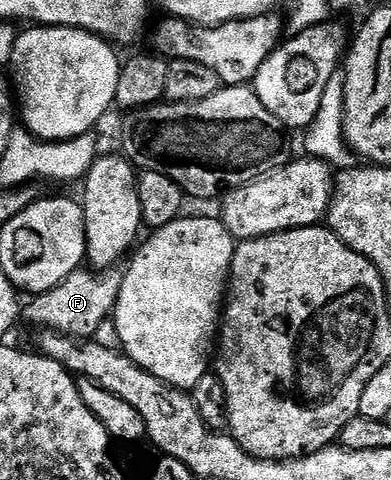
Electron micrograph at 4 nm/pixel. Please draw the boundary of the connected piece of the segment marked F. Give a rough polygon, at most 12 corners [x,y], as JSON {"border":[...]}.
{"border":[[120,268],[76,269],[23,317],[42,330],[98,336],[123,287]]}

